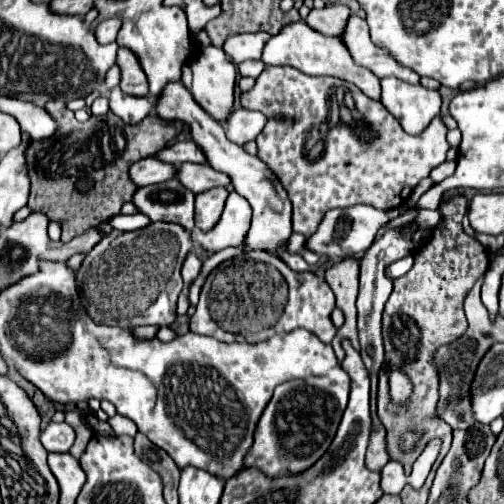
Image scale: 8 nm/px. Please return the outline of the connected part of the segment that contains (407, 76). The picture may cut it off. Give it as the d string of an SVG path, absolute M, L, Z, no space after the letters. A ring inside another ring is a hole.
M350 16L350 22L346 24L346 34L342 34L342 40L346 42L346 46L350 46L350 54L354 54L354 60L360 66L366 66L374 74L378 74L378 78L396 76L398 80L404 80L408 84L420 82L421 77L418 74L414 74L412 70L406 70L404 66L398 66L394 58L386 54L386 50L374 46L374 42L370 40L370 28L362 18Z

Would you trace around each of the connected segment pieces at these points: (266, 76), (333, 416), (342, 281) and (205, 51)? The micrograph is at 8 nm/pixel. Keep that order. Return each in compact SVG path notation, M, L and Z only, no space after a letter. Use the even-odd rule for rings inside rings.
M266 66L258 76L256 86L242 94L242 106L266 114L268 124L256 136L258 158L274 172L288 192L290 202L294 204L294 232L312 236L318 230L324 214L332 208L346 208L354 204L380 206L380 210L398 208L408 202L414 186L430 176L432 168L446 160L450 144L446 142L446 124L440 116L416 136L410 136L402 130L398 120L382 106L382 102L368 98L354 84L344 82L332 76L308 76L292 66ZM350 94L354 100L354 116L344 114L344 96ZM276 114L284 114L286 122L278 122Z
M340 366L332 368L324 376L310 376L280 384L258 422L254 446L246 454L246 466L258 466L272 478L298 474L310 468L328 450L348 404L348 392L350 376Z
M346 258L326 270L326 282L330 282L332 292L336 294L336 306L344 312L344 326L336 332L336 338L332 340L332 348L336 352L336 358L342 362L346 352L342 348L342 340L350 340L356 350L360 350L357 329L357 319L354 323L354 315L357 315L356 294L358 294L358 260Z
M206 46L192 60L194 80L190 92L194 100L214 118L226 120L234 110L236 66L228 60L222 48Z

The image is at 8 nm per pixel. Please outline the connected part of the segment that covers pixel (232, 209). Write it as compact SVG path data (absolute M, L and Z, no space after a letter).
M230 192L220 222L208 232L194 230L192 242L200 244L210 254L224 250L228 246L240 246L248 234L250 216L252 216L252 210L246 198L242 198L236 192Z

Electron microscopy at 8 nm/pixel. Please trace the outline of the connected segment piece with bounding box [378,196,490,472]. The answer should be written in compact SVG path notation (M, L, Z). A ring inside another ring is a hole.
M454 196L450 202L444 202L440 206L442 220L434 228L434 236L430 238L430 242L426 242L426 246L422 246L414 254L412 270L406 276L396 278L394 292L390 296L390 302L386 304L386 366L390 364L402 366L404 362L418 362L418 364L410 364L414 368L406 366L406 372L410 374L414 382L414 398L410 406L412 412L402 410L390 402L388 374L378 376L378 416L388 432L386 436L388 452L392 454L392 460L398 460L406 466L406 472L412 470L414 460L420 456L420 452L424 450L430 438L444 440L442 454L446 454L452 444L452 428L436 416L438 376L432 364L432 356L438 346L450 344L466 332L468 322L464 316L462 302L466 294L470 292L470 288L476 284L476 280L486 272L490 264L488 250L478 240L468 236L462 228L466 208L468 208L468 200L464 196ZM416 414L422 414L426 418L422 426L410 422L410 416L416 416ZM410 428L420 430L422 438L420 438L420 444L416 444L414 450L410 450L408 454L400 448L398 438L402 436L402 432Z

